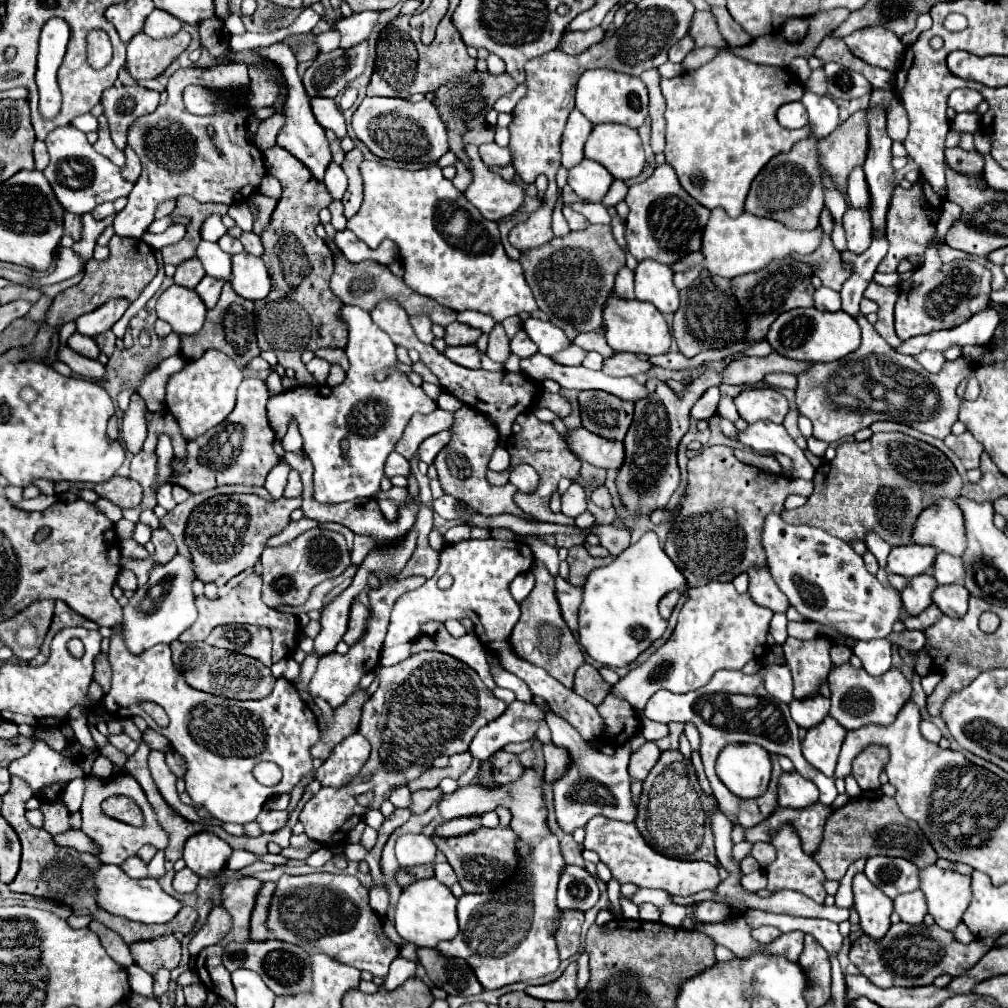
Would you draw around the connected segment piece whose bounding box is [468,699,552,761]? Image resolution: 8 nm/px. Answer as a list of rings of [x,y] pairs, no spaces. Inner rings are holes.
[[[514,701],[508,705],[504,715],[500,719],[494,719],[492,723],[484,725],[476,737],[470,743],[470,755],[478,761],[488,759],[492,753],[500,751],[508,743],[528,741],[536,735],[540,723],[546,719],[546,713],[550,713],[552,707],[538,705],[536,701],[524,703]]]

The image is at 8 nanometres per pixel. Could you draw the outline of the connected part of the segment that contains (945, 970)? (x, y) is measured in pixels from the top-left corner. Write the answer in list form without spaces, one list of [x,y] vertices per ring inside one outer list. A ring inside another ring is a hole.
[[[896,923],[890,925],[888,933],[882,939],[870,939],[868,935],[858,937],[850,947],[850,961],[878,987],[922,987],[932,985],[940,975],[964,975],[970,971],[990,949],[994,939],[974,939],[964,945],[956,941],[950,931],[934,925],[908,925]]]

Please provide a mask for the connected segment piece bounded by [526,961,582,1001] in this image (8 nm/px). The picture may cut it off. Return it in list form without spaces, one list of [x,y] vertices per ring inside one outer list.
[[[572,961],[556,981],[546,983],[542,987],[530,985],[526,987],[526,993],[530,997],[544,999],[544,1001],[572,1001],[582,993],[576,985],[576,979],[578,979],[578,963]]]

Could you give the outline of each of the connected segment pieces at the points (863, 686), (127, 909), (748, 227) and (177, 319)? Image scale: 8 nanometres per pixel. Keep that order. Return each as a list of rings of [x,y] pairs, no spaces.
[[[848,663],[834,667],[828,675],[828,685],[832,691],[830,717],[834,717],[846,729],[860,729],[864,725],[890,725],[902,705],[910,699],[912,687],[900,673],[900,669],[890,669],[880,677],[868,675],[864,669],[852,669]]]
[[[102,865],[102,869],[96,873],[96,887],[98,887],[98,905],[100,907],[106,907],[108,913],[122,915],[122,917],[138,921],[138,923],[168,923],[184,907],[182,901],[168,895],[158,885],[158,881],[132,879],[118,865]]]
[[[712,209],[710,221],[704,229],[704,239],[702,239],[702,253],[704,253],[704,263],[700,267],[694,267],[690,271],[674,273],[674,284],[679,290],[692,285],[692,281],[700,275],[700,269],[708,269],[712,275],[720,277],[738,277],[744,273],[754,273],[762,271],[768,267],[774,259],[780,257],[790,257],[790,255],[810,255],[818,249],[822,241],[822,227],[816,227],[814,231],[798,231],[790,229],[784,223],[770,219],[770,217],[758,217],[752,213],[742,213],[740,217],[732,219],[724,209]]]
[[[172,285],[168,287],[160,297],[158,297],[158,303],[156,303],[156,313],[160,319],[164,319],[166,323],[170,323],[172,331],[176,335],[194,335],[202,329],[204,325],[204,315],[206,315],[206,307],[200,299],[200,295],[194,291],[194,289],[186,289],[186,287],[180,287],[180,285]]]

